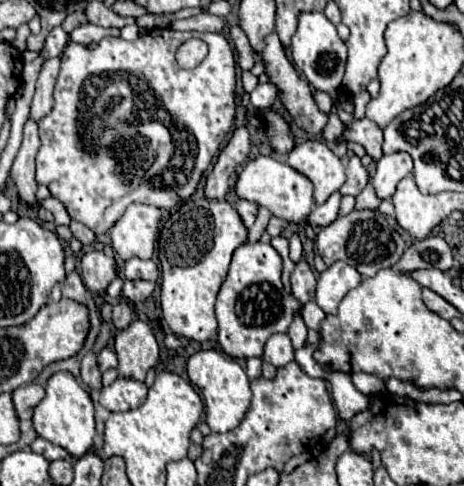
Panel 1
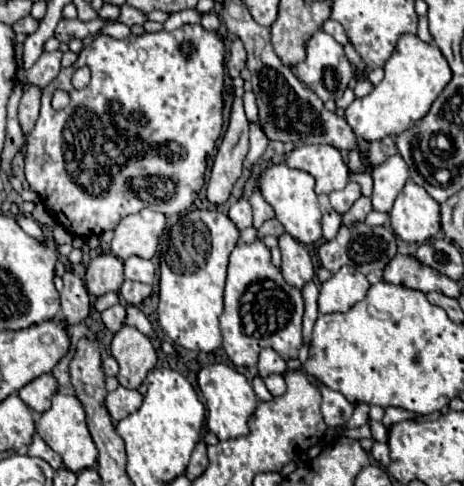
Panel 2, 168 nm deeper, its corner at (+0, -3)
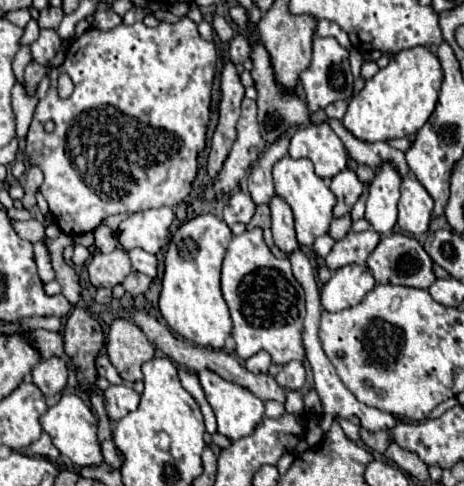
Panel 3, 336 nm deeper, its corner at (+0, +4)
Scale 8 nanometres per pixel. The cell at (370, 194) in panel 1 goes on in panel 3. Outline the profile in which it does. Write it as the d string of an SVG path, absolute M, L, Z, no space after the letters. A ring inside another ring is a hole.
M350 216L334 218L334 220L332 220L332 224L330 224L330 232L328 232L328 234L330 234L334 240L342 240L342 236L346 236L346 234L348 234L350 226L352 226Z

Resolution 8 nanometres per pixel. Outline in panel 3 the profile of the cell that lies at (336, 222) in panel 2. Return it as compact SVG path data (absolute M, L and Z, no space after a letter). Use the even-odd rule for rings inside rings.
M324 234L324 236L320 236L320 238L314 242L312 248L314 248L314 252L316 252L320 258L326 258L332 246L334 246L334 240L330 238L330 234Z

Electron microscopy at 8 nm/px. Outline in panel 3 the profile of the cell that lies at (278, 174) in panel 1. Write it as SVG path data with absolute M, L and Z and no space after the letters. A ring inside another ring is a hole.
M284 156L282 160L278 160L274 166L274 186L276 186L276 194L280 198L284 198L294 212L298 244L312 246L318 236L324 236L328 232L328 226L332 222L332 208L336 204L336 196L326 186L326 182L314 174L314 166L306 158L294 160L290 156Z

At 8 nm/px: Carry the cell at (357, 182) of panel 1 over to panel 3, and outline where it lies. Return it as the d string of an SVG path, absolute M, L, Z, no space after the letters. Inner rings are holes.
M342 170L330 180L330 190L338 198L338 204L334 206L334 216L346 216L346 212L352 210L356 200L360 198L364 184L358 180L354 170Z

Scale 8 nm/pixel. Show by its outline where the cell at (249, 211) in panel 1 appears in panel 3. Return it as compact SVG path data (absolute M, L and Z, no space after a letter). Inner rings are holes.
M236 190L236 192L228 198L228 202L226 202L226 206L224 206L224 222L226 222L228 226L232 226L232 224L236 224L236 222L248 224L250 218L254 216L254 208L256 208L256 204L252 202L250 194L244 194L242 190Z

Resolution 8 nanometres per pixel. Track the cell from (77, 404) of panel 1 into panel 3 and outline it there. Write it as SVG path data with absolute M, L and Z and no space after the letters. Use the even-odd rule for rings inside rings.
M64 394L56 406L48 408L48 412L40 418L40 424L42 430L52 436L52 442L60 450L60 454L70 458L74 466L98 466L104 460L98 440L98 420L88 404L76 394Z

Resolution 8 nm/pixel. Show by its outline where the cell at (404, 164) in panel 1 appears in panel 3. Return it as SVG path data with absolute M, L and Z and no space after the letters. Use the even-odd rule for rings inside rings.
M392 164L380 166L374 180L368 186L368 200L366 200L366 214L364 218L378 234L388 234L396 224L396 204L400 196L400 174Z

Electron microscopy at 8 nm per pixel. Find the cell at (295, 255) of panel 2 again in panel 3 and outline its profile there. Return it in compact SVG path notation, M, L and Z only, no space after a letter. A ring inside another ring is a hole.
M272 196L268 206L270 206L270 216L272 216L274 242L278 248L282 248L286 254L290 254L292 250L298 248L290 206L280 196Z

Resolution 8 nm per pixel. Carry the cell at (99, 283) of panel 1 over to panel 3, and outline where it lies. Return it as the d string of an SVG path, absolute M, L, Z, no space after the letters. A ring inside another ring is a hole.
M116 248L110 254L96 252L88 264L90 282L100 288L114 288L116 284L122 284L122 280L130 274L130 258L124 248Z

